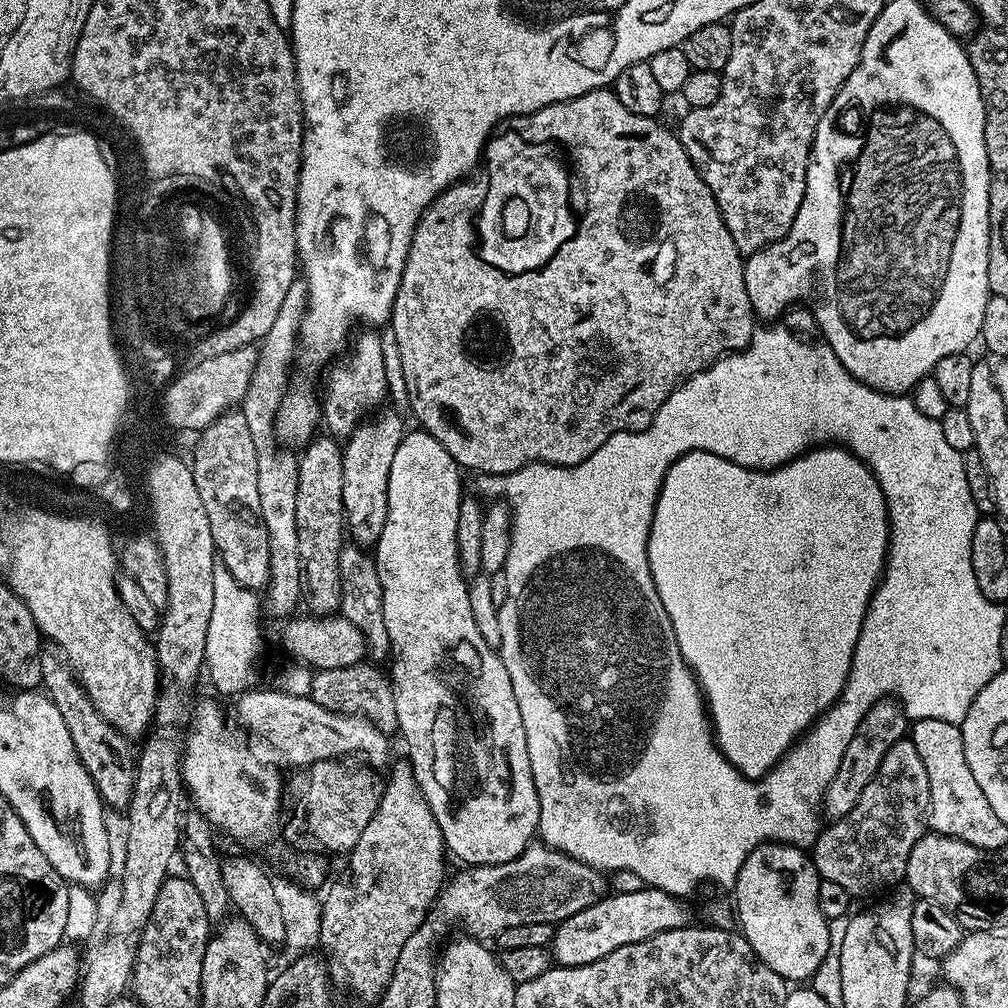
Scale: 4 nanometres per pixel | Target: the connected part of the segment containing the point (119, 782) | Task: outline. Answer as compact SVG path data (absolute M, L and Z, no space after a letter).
M46 650L41 653L43 676L41 685L58 707L58 712L70 732L71 741L74 742L79 760L86 766L101 800L111 809L112 807L125 809L132 799L135 780L135 759L133 752L132 754L130 752L129 741L102 718L102 714L99 714L97 707L86 694L75 672L55 651L52 652Z

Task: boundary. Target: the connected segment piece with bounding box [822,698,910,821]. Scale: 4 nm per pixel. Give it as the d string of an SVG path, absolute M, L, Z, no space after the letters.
M895 698L878 700L866 710L862 722L858 724L858 730L854 730L854 738L850 738L850 746L846 746L846 754L842 754L842 762L838 762L838 770L826 788L822 812L829 821L842 820L854 810L858 798L862 798L862 790L870 786L874 774L882 766L882 758L886 758L886 752L894 742L905 739L910 732L910 720L902 709L901 701Z

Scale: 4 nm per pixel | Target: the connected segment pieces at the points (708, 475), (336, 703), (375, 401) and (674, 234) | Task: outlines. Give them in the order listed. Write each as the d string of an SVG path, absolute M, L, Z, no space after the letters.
M817 446L805 452L803 456L795 456L790 463L782 465L781 468L769 468L767 470L743 468L732 460L722 458L718 454L687 452L682 458L678 458L673 462L670 470L666 470L664 481L660 487L660 493L656 499L654 514L652 515L652 525L650 526L650 538L648 539L650 574L654 578L654 586L658 590L658 598L662 602L662 606L672 623L672 634L676 638L676 645L680 647L680 653L684 656L685 664L691 668L692 675L696 677L700 690L704 693L706 711L710 717L716 746L720 749L722 755L731 761L732 764L737 766L756 764L757 774L755 773L755 775L763 778L775 764L779 764L780 759L784 757L789 748L839 700L852 669L852 655L858 646L858 634L862 630L862 622L866 618L868 603L872 601L872 595L876 592L876 586L880 582L880 577L884 575L884 565L888 559L888 530L888 503L882 494L882 486L877 482L876 475L854 453L848 451L843 446Z
M361 662L345 668L322 668L311 677L310 695L314 702L326 706L326 710L347 712L350 716L361 716L385 734L397 731L398 714L394 710L392 680L384 676L372 662Z
M376 330L361 332L364 333L360 337L357 335L351 341L347 355L335 365L337 368L333 370L332 377L329 378L328 385L324 388L324 400L322 396L322 424L323 427L328 427L325 428L327 435L337 442L347 441L358 425L369 419L383 405L380 404L383 400L389 399L386 362L382 362L384 342L381 333L376 333L379 332Z
M596 88L593 92L582 94L573 100L563 100L550 106L542 106L542 110L527 112L524 116L514 116L504 121L502 127L485 144L482 153L482 163L478 170L473 171L467 178L447 188L428 209L420 216L418 226L414 230L414 238L410 244L410 254L406 258L406 266L402 270L402 282L398 286L398 294L394 298L394 306L390 317L390 334L396 339L398 346L398 358L402 358L402 374L406 382L406 394L408 395L407 407L412 408L416 420L423 431L430 433L446 450L454 457L461 469L468 468L475 474L486 476L508 476L514 470L518 470L527 464L542 463L556 464L559 468L572 468L575 464L582 463L606 438L610 438L615 432L641 432L648 428L658 414L662 402L670 398L670 394L676 387L684 383L691 376L697 376L699 372L705 372L715 360L734 352L741 352L752 341L753 334L758 327L758 317L750 306L750 294L746 294L746 278L744 277L745 257L738 250L722 214L718 210L718 202L714 194L707 188L706 182L699 176L698 170L688 157L687 150L680 144L680 137L675 131L667 132L660 125L659 119L642 114L634 114L618 102L615 91L608 88Z

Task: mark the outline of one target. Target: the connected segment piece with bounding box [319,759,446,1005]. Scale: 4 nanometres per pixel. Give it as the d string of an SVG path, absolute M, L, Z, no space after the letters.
M404 759L394 764L391 765L392 773L386 776L377 812L367 823L357 844L347 853L348 869L332 885L327 885L328 893L323 894L321 906L319 947L325 948L323 951L336 959L336 964L344 971L353 994L372 1005L383 996L386 986L390 986L394 962L398 962L398 954L402 954L406 938L419 932L421 924L429 919L428 907L437 903L446 883L446 849L442 830L414 778L411 763Z

